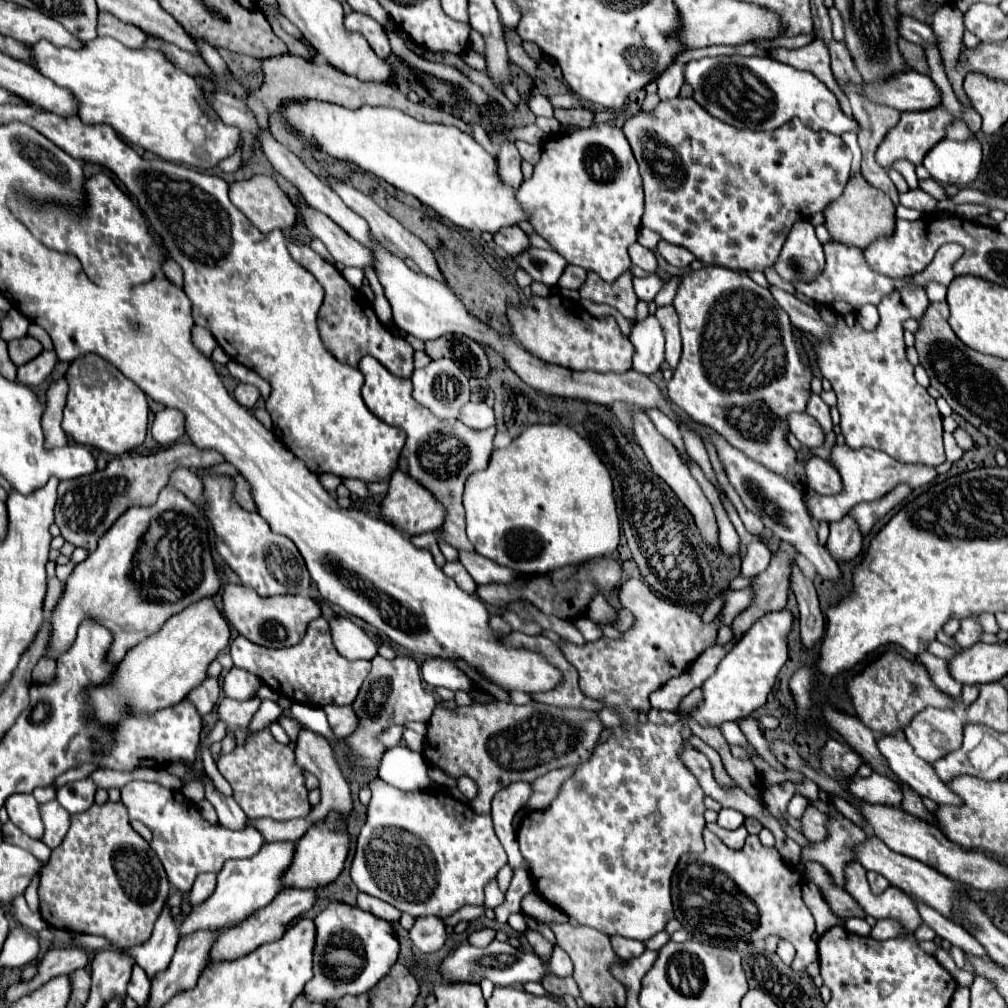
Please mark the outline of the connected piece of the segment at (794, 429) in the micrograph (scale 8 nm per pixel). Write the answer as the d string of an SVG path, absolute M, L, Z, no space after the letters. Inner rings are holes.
M790 413L786 417L790 433L806 447L816 449L824 445L824 433L816 419L812 419L808 413Z

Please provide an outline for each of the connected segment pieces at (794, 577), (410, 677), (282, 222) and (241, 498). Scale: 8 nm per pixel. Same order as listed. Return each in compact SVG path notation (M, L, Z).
M798 565L790 569L790 589L794 591L798 607L800 607L802 645L812 647L824 633L824 615L820 611L812 581L798 569Z
M376 655L372 659L372 671L368 679L364 681L356 701L354 701L354 711L358 715L358 731L346 737L346 743L352 751L352 763L360 767L364 773L374 775L376 767L384 755L384 745L376 741L376 735L382 733L386 727L394 725L396 721L421 721L426 723L436 707L434 697L424 691L420 671L414 659L410 657L396 657L392 661Z
M254 175L250 179L230 183L230 201L262 233L288 229L296 223L296 207L292 207L288 195L272 177Z
M234 475L234 499L240 507L244 507L246 511L256 511L256 505L252 501L252 495L250 495L250 487L248 483L240 477L240 475Z

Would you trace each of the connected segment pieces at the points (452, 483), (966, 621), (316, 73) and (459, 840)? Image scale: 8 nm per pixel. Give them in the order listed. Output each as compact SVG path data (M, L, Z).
M370 355L362 357L358 363L358 369L364 375L364 387L362 387L362 397L366 407L380 417L384 423L392 427L400 427L406 431L408 439L402 449L398 469L420 481L424 487L428 487L434 497L438 497L444 507L448 509L446 521L442 525L442 535L444 541L450 543L456 549L466 549L474 551L472 543L466 537L466 521L464 521L464 507L462 507L462 493L464 493L464 481L468 475L474 471L480 471L488 465L490 453L492 453L492 439L496 435L496 429L484 429L476 431L466 427L464 423L456 419L442 421L434 417L428 409L418 405L412 399L412 385L408 379L392 375L380 361L372 359Z
M964 617L964 619L960 619L960 629L954 635L954 639L966 649L966 647L972 647L974 643L978 643L982 633L984 633L984 629L980 627L978 617Z
M276 55L276 57L268 57L268 59L260 59L262 63L262 71L266 75L266 83L264 87L260 87L258 91L250 93L246 105L256 113L256 119L264 121L264 127L268 125L268 115L274 113L278 109L278 101L282 99L320 99L320 101L328 101L328 103L336 103L348 109L356 109L362 105L372 105L372 107L392 107L398 109L402 113L412 115L418 121L424 123L444 123L444 125L454 125L460 131L468 133L464 121L456 119L454 115L434 109L434 107L424 107L424 105L416 105L412 103L406 95L402 95L398 89L390 87L390 85L376 85L376 83L364 83L364 81L356 81L356 77L346 75L342 71L338 71L336 67L332 67L330 63L312 63L306 61L302 57L296 55Z
M378 777L370 779L370 791L368 819L360 831L356 857L350 869L356 887L412 917L436 915L446 919L464 905L482 905L484 887L496 877L500 867L506 865L506 851L494 833L492 817L488 813L474 813L470 805L454 801L452 795L444 791L404 793Z

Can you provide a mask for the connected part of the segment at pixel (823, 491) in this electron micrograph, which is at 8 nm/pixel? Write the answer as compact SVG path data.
M810 457L806 463L806 479L808 479L808 487L814 489L820 495L836 495L842 491L842 479L836 473L836 469L820 459L820 457Z

